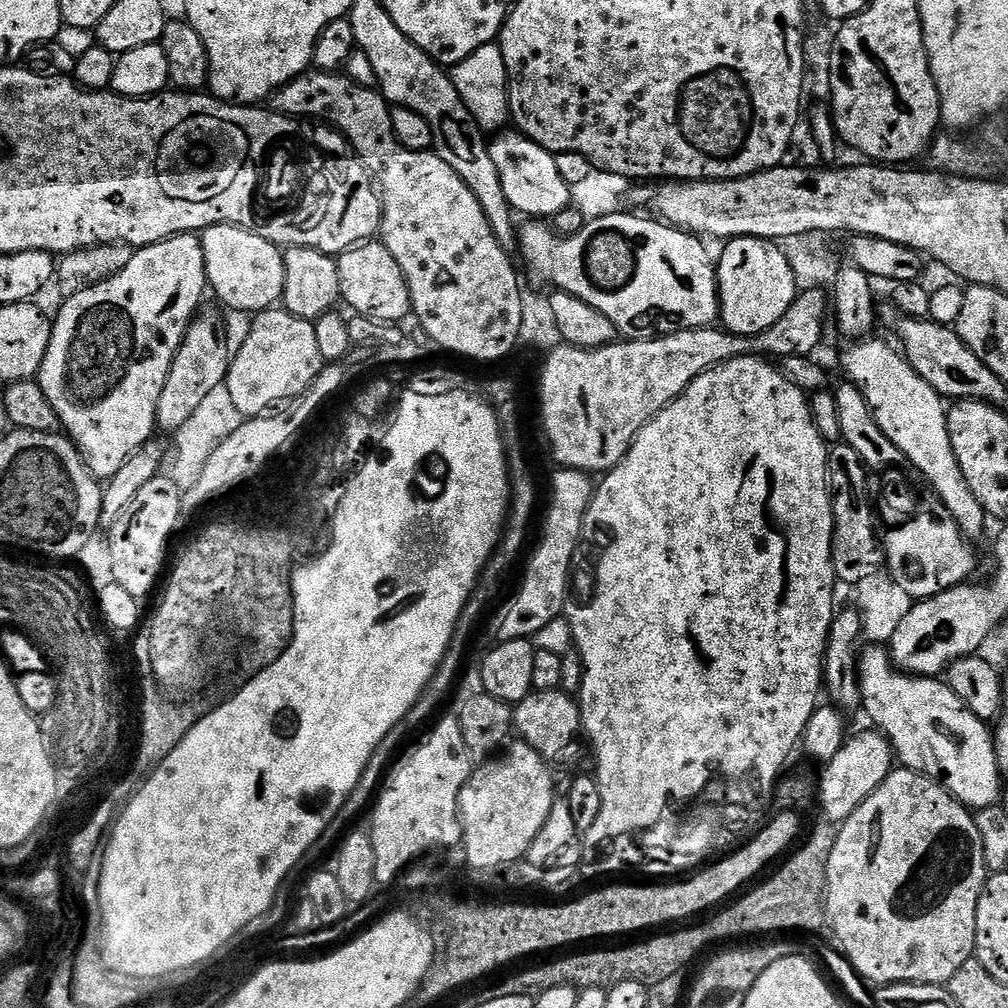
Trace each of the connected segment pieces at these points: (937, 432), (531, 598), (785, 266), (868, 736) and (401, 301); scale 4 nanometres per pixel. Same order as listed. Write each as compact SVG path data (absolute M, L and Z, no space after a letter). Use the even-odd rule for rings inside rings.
M860 338L849 343L852 345L844 352L844 372L848 375L845 377L860 387L860 393L866 398L878 426L882 426L882 434L886 434L886 438L890 438L894 442L894 446L898 446L898 450L902 450L905 461L909 465L912 463L932 483L937 498L941 500L939 503L942 508L953 516L965 537L972 538L972 536L978 535L984 528L986 513L978 502L978 498L974 498L974 490L970 490L970 486L962 474L962 466L958 466L958 458L954 458L954 450L948 433L945 401L913 370L910 362L904 359L895 347L892 349L886 341L876 339Z
M560 468L552 480L552 501L548 504L548 517L544 520L544 537L524 572L516 604L508 608L500 624L499 642L536 638L543 628L548 628L565 611L564 599L568 596L568 567L576 556L580 544L580 531L588 516L588 504L592 501L594 480L589 473L573 468Z
M738 236L723 245L724 253L718 256L716 266L716 293L720 295L719 323L728 331L739 336L753 336L762 334L762 330L770 330L786 310L796 300L798 295L798 272L788 261L779 243L770 240L760 240L756 236Z
M876 730L852 735L844 747L825 763L823 774L818 778L818 806L827 823L841 824L885 781L894 768L894 753L883 733Z
M383 242L357 243L348 251L340 253L336 265L343 303L348 303L355 315L385 322L404 322L409 319L412 299L408 283L402 274L402 266L394 262L394 254L386 250Z

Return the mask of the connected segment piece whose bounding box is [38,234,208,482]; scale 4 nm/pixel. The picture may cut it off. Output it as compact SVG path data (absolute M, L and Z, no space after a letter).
M185 234L183 236L171 236L170 238L166 238L162 242L158 242L157 244L151 244L150 246L146 246L145 248L135 249L129 255L128 261L126 262L126 266L122 270L118 270L118 274L114 274L110 277L109 280L103 280L102 282L98 282L94 286L90 286L89 288L84 288L80 292L75 292L74 295L67 297L65 299L63 306L61 306L61 312L58 314L56 320L52 321L52 337L50 338L50 346L46 350L46 358L42 362L42 366L40 367L40 374L38 377L38 383L40 385L40 389L42 390L42 394L46 394L46 402L50 402L50 406L54 406L54 414L58 414L58 418L60 419L60 428L66 433L69 440L75 444L78 451L80 451L80 457L84 459L84 464L87 468L90 469L92 475L96 477L97 480L101 482L107 482L111 480L114 474L118 474L118 470L122 470L122 466L126 466L126 462L132 455L136 453L137 450L144 447L145 444L149 443L153 439L152 431L157 431L158 425L156 422L156 411L158 410L158 398L162 398L162 390L166 386L166 378L170 374L170 370L172 369L172 363L174 362L174 358L176 357L176 351L180 349L180 344L184 340L185 334L188 332L188 326L192 323L194 317L197 315L198 309L201 307L200 299L203 298L204 292L206 296L206 289L208 288L208 275L206 274L206 270L204 269L204 241L201 239L199 235L196 234Z

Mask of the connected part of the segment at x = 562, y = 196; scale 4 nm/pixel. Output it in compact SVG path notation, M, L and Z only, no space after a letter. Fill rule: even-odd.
M519 130L501 131L488 144L488 153L494 162L494 170L498 170L498 178L502 182L502 194L506 194L506 202L513 213L524 215L524 218L551 218L558 214L558 210L566 210L573 203L573 189L564 181L562 174L558 174L558 162L555 155L548 152L538 142L534 142Z

